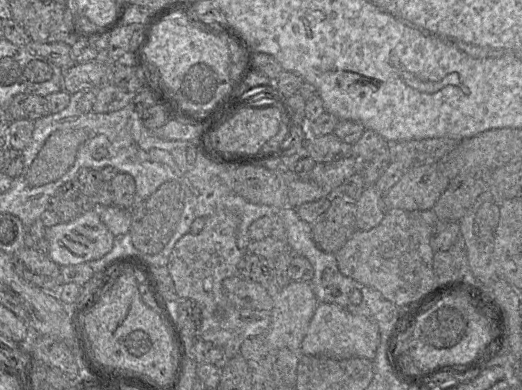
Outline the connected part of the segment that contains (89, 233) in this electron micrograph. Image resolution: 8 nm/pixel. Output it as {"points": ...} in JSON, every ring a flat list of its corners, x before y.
{"points":[[98,208,83,211,70,222,60,222,47,228,44,238,49,242,48,256,59,266,100,259,110,252,114,245,115,236,101,220]]}

